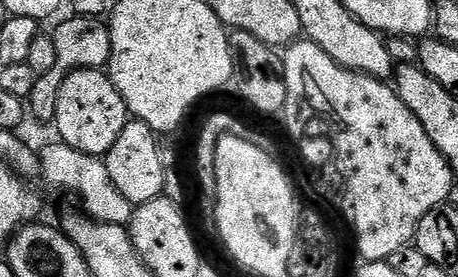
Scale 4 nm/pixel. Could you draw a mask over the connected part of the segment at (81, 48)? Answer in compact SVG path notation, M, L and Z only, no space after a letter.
M70 16L53 30L55 47L57 48L57 64L49 68L49 72L39 75L37 84L33 84L33 92L29 99L29 114L39 122L54 123L57 96L61 92L61 84L75 70L103 70L111 60L111 27L103 18L80 18Z

